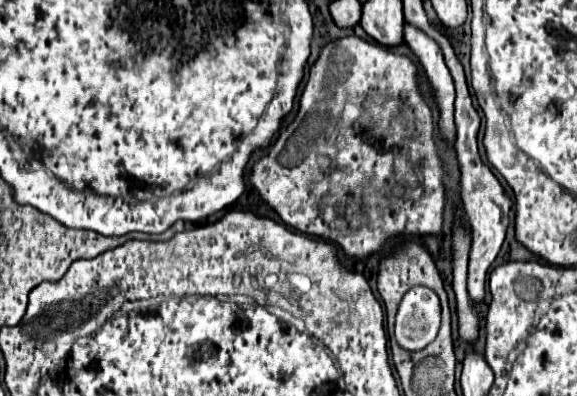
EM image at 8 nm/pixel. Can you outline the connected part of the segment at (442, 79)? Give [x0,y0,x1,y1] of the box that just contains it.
[405,24,455,146]

